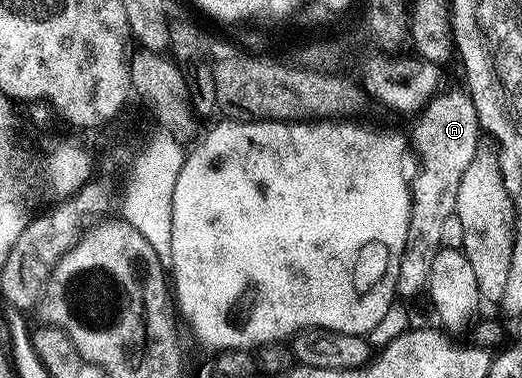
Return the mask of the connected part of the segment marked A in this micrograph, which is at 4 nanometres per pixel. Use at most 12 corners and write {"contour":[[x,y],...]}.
{"contour":[[442,90],[418,112],[410,146],[400,296],[426,288],[455,210],[481,149],[471,96]]}

